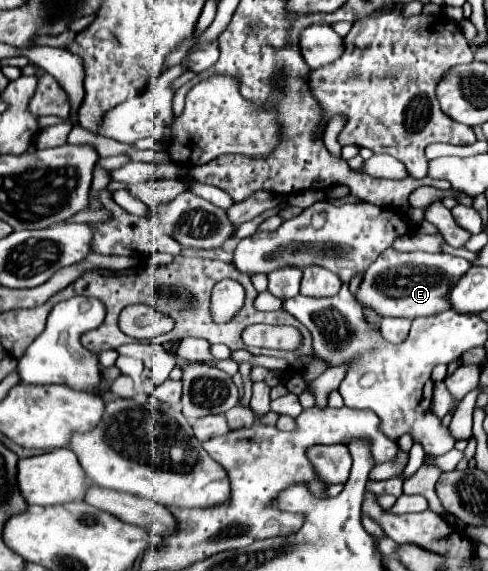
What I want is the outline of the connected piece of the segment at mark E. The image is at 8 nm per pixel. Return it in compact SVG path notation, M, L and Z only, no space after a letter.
M387 248L379 258L365 270L363 280L357 288L357 302L363 308L375 310L381 318L417 318L433 316L449 310L449 290L455 282L471 268L471 262L451 254L427 254L427 252L397 252Z

